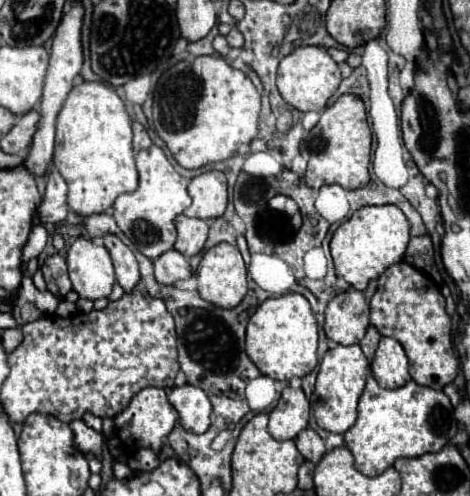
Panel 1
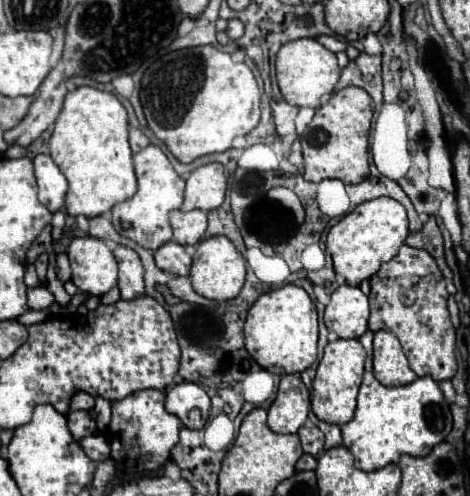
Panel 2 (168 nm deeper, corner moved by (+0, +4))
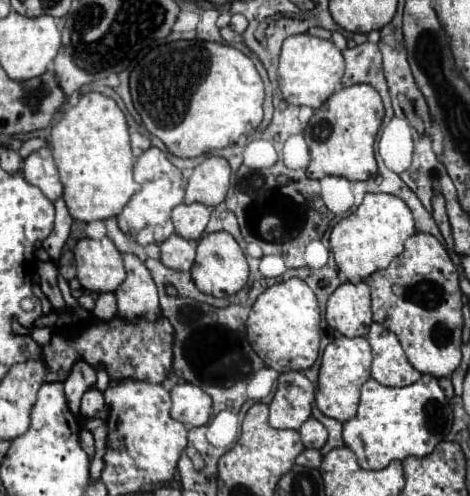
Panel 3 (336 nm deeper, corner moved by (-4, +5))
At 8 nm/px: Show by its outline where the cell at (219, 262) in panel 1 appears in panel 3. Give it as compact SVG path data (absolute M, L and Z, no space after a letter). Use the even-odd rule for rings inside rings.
M216 231L216 233L204 235L198 241L198 253L196 253L196 261L194 261L194 267L190 273L192 273L192 281L196 283L196 287L202 293L208 293L214 297L230 297L246 285L248 263L246 263L246 255L240 249L240 245L236 243L236 239L226 231Z

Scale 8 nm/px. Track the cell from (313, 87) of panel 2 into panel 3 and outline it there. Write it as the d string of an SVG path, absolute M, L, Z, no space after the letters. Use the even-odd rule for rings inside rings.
M308 33L292 35L284 41L278 65L278 87L282 97L292 105L308 105L318 109L334 91L344 75L344 57L332 41L312 37Z

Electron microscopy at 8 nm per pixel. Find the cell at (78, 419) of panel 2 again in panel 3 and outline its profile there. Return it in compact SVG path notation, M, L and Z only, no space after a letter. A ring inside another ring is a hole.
M96 385L90 387L82 395L80 415L82 417L98 417L98 419L106 419L108 417L108 409L106 409L106 403L104 403L104 395L102 395L102 391Z

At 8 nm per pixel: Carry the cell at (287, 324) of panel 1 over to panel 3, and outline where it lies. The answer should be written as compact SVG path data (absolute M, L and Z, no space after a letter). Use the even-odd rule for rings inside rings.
M302 279L274 283L252 305L246 321L246 335L258 357L278 373L306 371L318 359L322 329L321 311L314 291Z

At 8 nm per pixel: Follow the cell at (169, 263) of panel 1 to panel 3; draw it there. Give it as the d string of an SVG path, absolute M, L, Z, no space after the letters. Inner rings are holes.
M176 233L170 235L160 245L162 263L170 269L176 269L176 271L190 271L194 265L194 255L196 255L196 249L190 245L190 241L176 235Z

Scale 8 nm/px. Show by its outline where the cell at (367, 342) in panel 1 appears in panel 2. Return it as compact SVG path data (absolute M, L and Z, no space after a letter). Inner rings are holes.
M366 330L366 334L358 338L362 346L366 348L368 358L366 358L366 368L364 368L364 380L358 392L356 414L350 422L342 426L344 446L354 454L356 468L364 472L384 468L390 462L396 464L402 454L426 456L436 444L444 442L452 430L450 406L446 404L442 390L430 376L416 378L414 382L398 386L398 388L382 386L374 378L372 338L374 338L372 330Z

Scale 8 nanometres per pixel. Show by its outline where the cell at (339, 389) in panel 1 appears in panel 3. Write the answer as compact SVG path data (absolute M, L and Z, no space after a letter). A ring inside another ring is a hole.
M336 337L332 343L326 345L324 355L322 355L320 377L316 383L315 404L326 417L332 417L344 423L354 417L358 409L360 387L370 378L372 378L372 351L370 351L370 343L366 341L366 337L352 337L352 339Z

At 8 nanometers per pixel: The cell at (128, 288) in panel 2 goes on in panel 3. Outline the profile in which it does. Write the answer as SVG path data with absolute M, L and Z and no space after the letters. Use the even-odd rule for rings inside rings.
M124 255L126 281L114 291L118 303L118 317L124 321L134 321L138 317L146 317L148 321L156 321L162 317L158 291L150 277L150 271L138 257Z

